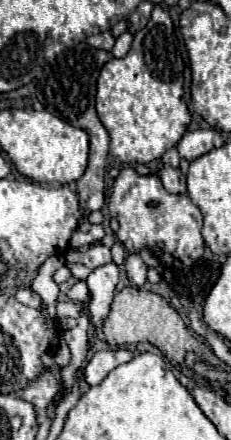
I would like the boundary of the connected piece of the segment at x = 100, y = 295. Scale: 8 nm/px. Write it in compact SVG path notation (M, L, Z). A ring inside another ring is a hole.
M112 261L112 263L106 263L102 267L96 267L86 283L88 283L88 289L92 293L92 303L90 303L90 319L96 327L102 325L104 317L108 315L110 311L110 303L112 303L112 297L114 297L114 289L116 289L116 283L118 283L118 275L120 275L120 269L118 265Z

